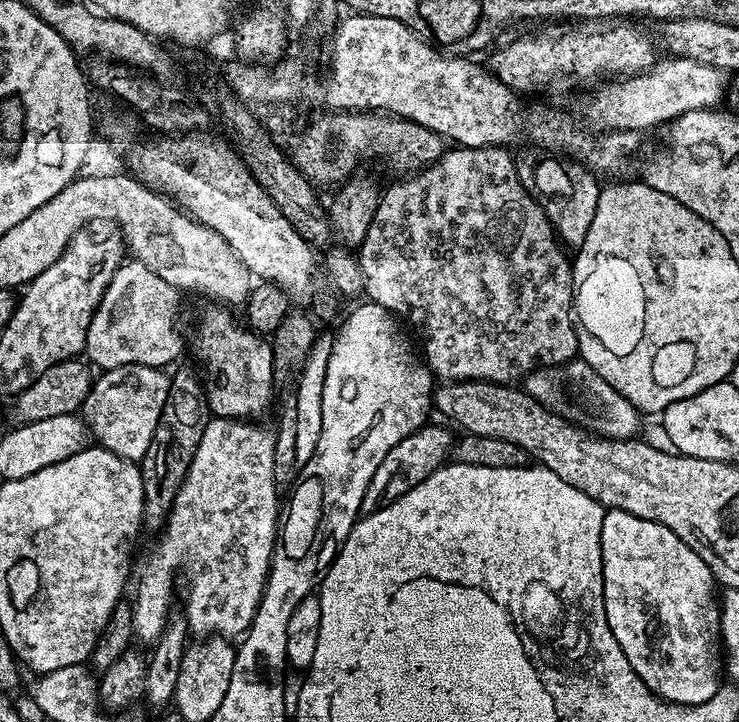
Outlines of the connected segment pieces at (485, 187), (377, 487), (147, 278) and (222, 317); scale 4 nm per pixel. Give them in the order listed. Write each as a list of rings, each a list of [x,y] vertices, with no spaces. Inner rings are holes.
[[[456,146],[445,151],[440,159],[429,164],[427,168],[419,169],[407,178],[400,178],[397,184],[390,185],[388,189],[385,187],[380,204],[376,207],[376,213],[370,222],[370,230],[364,241],[358,245],[358,259],[364,279],[363,295],[371,303],[390,310],[415,333],[418,340],[420,335],[422,355],[428,367],[432,369],[433,377],[444,382],[487,380],[489,384],[511,385],[519,381],[522,374],[535,372],[537,368],[552,368],[556,364],[565,364],[566,361],[575,360],[578,356],[578,328],[574,323],[573,261],[562,247],[555,228],[548,221],[548,216],[544,213],[544,205],[529,191],[525,181],[524,184],[520,181],[520,172],[508,152],[511,151],[504,146],[490,148]]]
[[[425,423],[414,434],[402,438],[402,442],[398,442],[398,446],[394,446],[394,450],[390,450],[390,454],[382,458],[382,466],[374,470],[374,478],[366,490],[363,506],[365,513],[375,512],[377,508],[400,499],[402,494],[410,492],[426,478],[435,476],[438,469],[444,467],[452,451],[454,436],[443,428],[443,423],[432,423]]]
[[[129,259],[121,264],[92,315],[84,343],[87,359],[100,370],[127,364],[163,369],[180,356],[180,336],[176,333],[180,299],[177,288],[170,286],[170,282],[162,282],[162,278],[142,262]]]
[[[208,307],[212,308],[206,309],[196,324],[192,348],[196,351],[197,362],[204,367],[202,393],[208,400],[211,415],[225,420],[260,418],[256,416],[262,415],[272,400],[273,345],[252,328],[236,324],[227,307]]]

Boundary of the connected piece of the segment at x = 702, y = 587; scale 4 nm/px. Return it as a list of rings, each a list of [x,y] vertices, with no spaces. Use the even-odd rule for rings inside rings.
[[[613,508],[605,511],[602,522],[602,578],[606,578],[609,587],[609,615],[612,627],[616,629],[616,637],[626,643],[626,654],[630,655],[634,663],[634,670],[638,678],[646,678],[650,685],[650,692],[661,696],[663,700],[669,700],[672,704],[701,704],[710,698],[722,687],[720,672],[722,676],[722,641],[720,639],[720,606],[717,597],[712,597],[714,589],[714,577],[710,566],[702,562],[702,558],[674,530],[670,530],[666,525],[659,524],[646,518],[638,518],[634,514],[624,512],[620,508]]]

